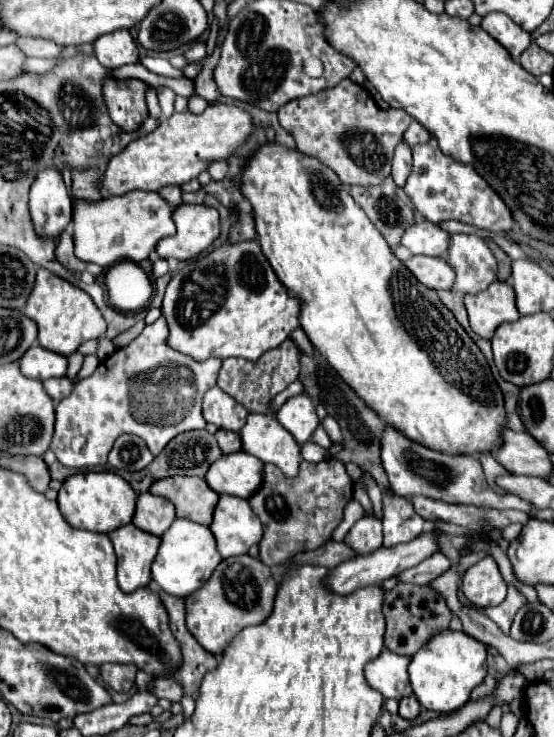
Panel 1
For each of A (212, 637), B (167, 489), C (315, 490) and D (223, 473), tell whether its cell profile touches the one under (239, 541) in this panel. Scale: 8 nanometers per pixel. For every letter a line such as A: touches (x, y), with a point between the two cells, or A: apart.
A: touches (235, 555)
B: touches (213, 510)
C: touches (259, 519)
D: touches (233, 496)

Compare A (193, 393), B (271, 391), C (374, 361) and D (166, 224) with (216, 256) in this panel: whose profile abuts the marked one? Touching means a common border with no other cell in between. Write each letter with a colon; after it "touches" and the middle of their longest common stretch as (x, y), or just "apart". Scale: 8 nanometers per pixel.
A: touches (184, 352)
B: touches (259, 357)
C: touches (280, 280)
D: apart

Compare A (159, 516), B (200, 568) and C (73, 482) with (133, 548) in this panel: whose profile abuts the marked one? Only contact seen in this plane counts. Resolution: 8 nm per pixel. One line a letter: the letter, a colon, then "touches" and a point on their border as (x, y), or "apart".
A: touches (144, 530)
B: touches (153, 560)
C: touches (119, 526)

